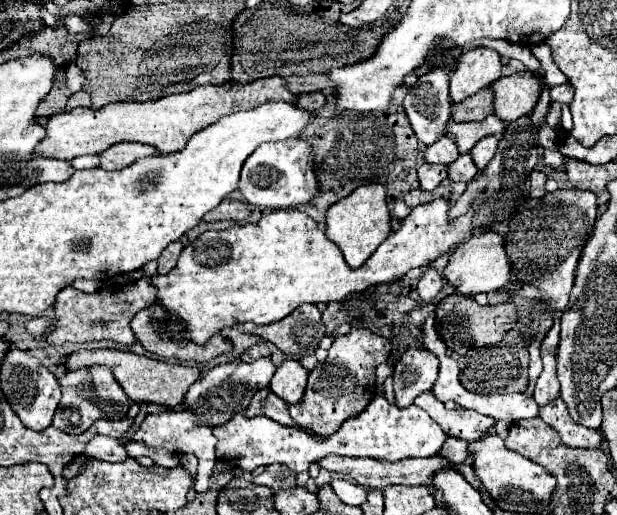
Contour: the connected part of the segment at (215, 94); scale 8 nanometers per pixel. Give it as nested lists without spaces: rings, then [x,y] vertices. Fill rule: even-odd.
[[[274,75],[244,85],[234,81],[228,81],[224,85],[200,85],[188,93],[178,93],[146,103],[110,103],[102,109],[76,107],[70,113],[48,117],[48,123],[44,125],[46,137],[38,143],[36,155],[70,161],[80,155],[102,153],[114,143],[122,141],[146,143],[160,149],[162,153],[174,153],[180,151],[196,131],[202,131],[204,127],[216,123],[216,119],[228,113],[248,111],[266,101],[286,101],[296,105],[296,93],[288,91],[286,79]]]

